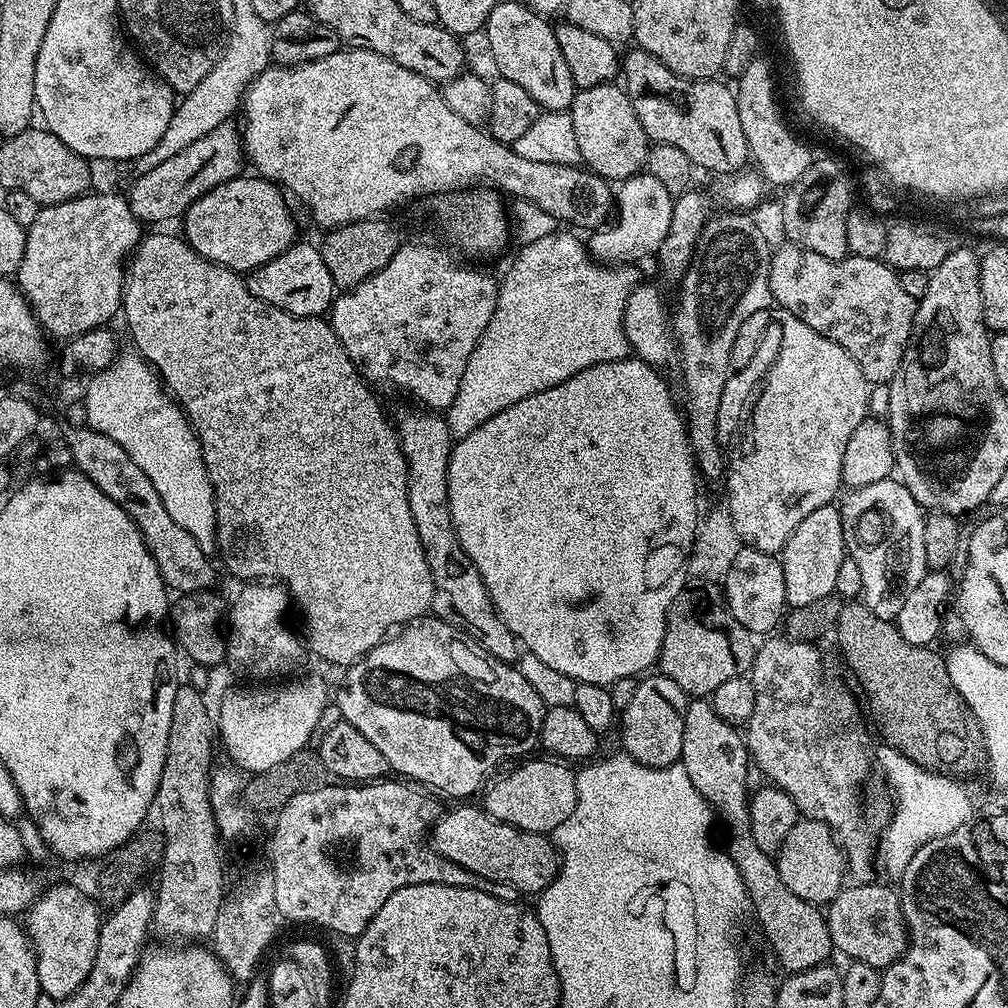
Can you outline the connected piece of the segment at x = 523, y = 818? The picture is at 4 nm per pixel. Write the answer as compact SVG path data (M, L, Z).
M552 758L544 759L548 760L529 759L524 762L529 762L529 764L514 769L509 776L502 777L488 793L485 791L483 793L483 796L485 795L484 801L482 801L484 811L496 820L500 820L503 824L521 828L523 832L551 834L558 826L562 826L562 822L566 822L566 818L570 818L570 814L576 805L576 772L573 769L568 769L571 767L567 763L557 762Z

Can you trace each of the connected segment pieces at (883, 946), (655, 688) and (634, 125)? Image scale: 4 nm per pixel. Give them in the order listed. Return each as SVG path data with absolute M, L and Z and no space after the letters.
M856 882L853 888L841 888L826 905L826 919L832 947L837 953L845 952L849 961L861 960L883 970L904 955L909 941L908 930L899 891L884 884L868 883L872 882Z
M648 674L637 683L630 706L622 709L618 716L618 732L624 743L623 751L645 764L647 768L671 768L682 754L684 741L684 719L689 697L678 686L678 682L663 674Z
M619 83L599 84L577 91L570 113L583 167L609 182L623 182L647 165L650 141L627 92Z

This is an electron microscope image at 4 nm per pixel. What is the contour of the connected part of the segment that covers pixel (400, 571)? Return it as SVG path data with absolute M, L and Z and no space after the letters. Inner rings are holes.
M168 230L153 231L156 232L153 236L145 235L130 258L124 281L122 317L128 323L128 332L136 343L135 351L156 369L156 375L160 377L168 395L180 405L188 423L196 431L206 474L216 499L216 552L220 556L219 563L224 563L229 574L237 576L240 582L283 584L288 589L291 603L295 607L297 604L304 615L303 635L307 647L311 651L313 648L322 659L332 664L351 666L367 652L384 643L393 630L421 619L432 606L430 566L426 562L426 554L410 514L408 467L397 429L393 421L392 424L388 421L383 406L371 392L373 389L369 381L360 375L356 363L340 345L340 339L334 334L327 319L295 316L278 306L270 306L254 298L241 273L198 255L183 235L171 236L164 231Z

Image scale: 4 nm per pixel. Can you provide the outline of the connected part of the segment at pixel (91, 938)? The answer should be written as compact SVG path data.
M56 884L53 888L45 887L36 903L26 912L26 931L36 954L40 990L58 1002L74 994L78 986L86 982L98 954L101 909L89 893L88 896L72 884Z

